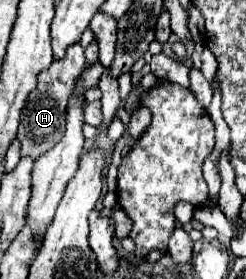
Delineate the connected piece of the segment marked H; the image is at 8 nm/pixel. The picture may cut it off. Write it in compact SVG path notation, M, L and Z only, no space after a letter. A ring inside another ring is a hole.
M75 43L75 45L71 45L71 49L67 49L63 61L53 61L51 69L47 69L45 73L39 73L39 85L27 99L27 105L23 107L23 117L19 123L17 139L21 141L21 157L27 155L31 159L37 159L63 137L67 103L69 103L69 97L73 95L79 75L85 69L85 63L87 61L83 55L83 47L79 43Z

